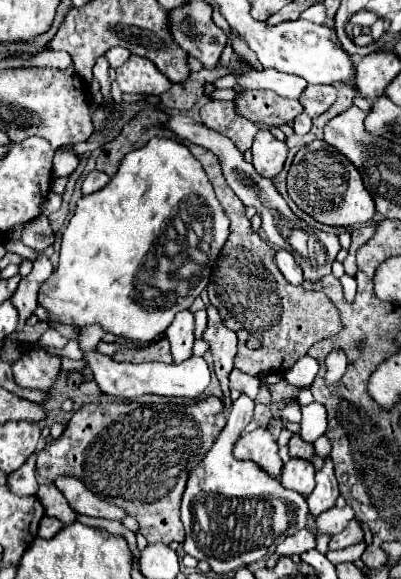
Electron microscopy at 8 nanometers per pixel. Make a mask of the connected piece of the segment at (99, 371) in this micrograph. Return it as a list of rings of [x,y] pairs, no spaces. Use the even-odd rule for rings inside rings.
[[[88,326],[80,330],[76,342],[84,350],[84,360],[94,372],[94,380],[100,386],[100,390],[108,396],[134,400],[144,394],[158,394],[158,396],[180,396],[180,398],[198,398],[210,384],[210,368],[204,362],[204,358],[188,358],[182,364],[160,364],[160,362],[146,362],[146,364],[118,364],[112,362],[110,356],[104,356],[96,352],[96,344],[102,338],[102,330],[98,326]]]

